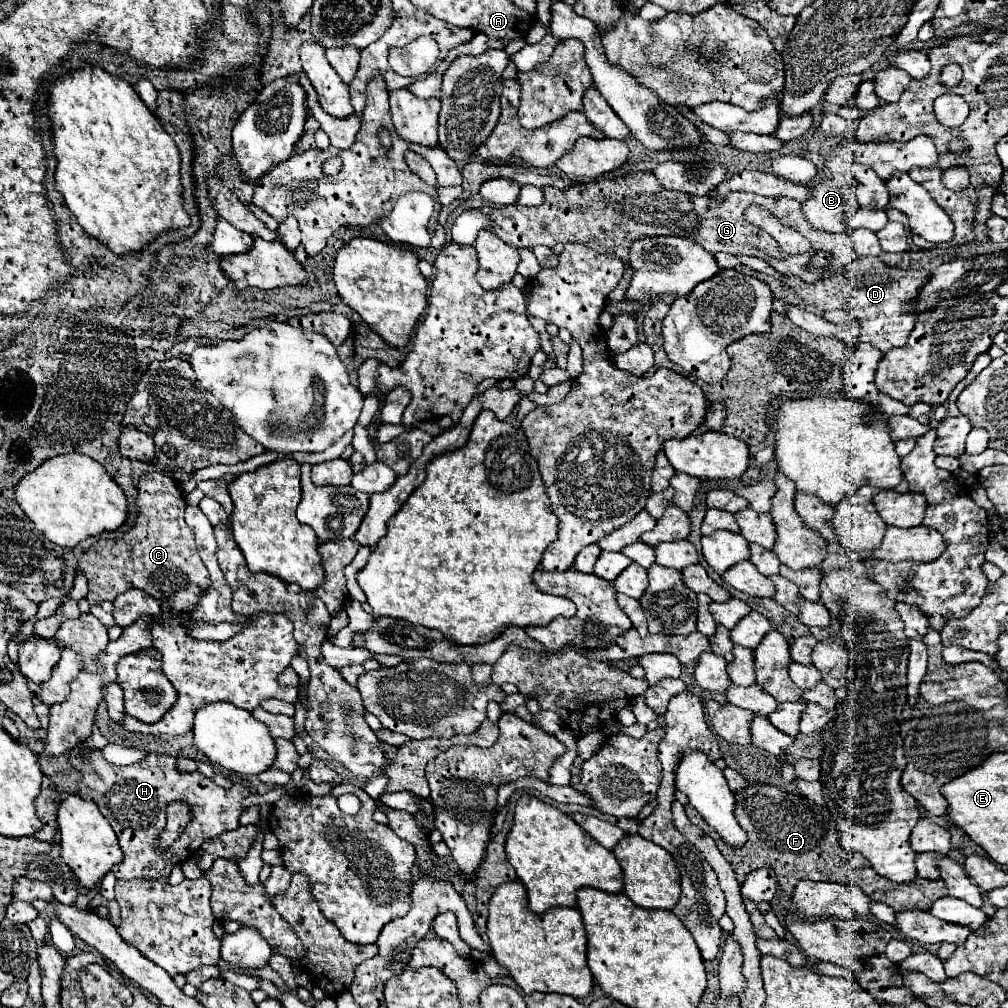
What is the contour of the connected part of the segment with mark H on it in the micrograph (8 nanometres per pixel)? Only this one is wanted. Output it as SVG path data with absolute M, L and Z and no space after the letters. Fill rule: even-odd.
M74 748L68 754L68 760L82 774L82 784L76 794L84 800L96 802L100 806L102 816L110 822L118 836L124 860L116 864L112 872L116 878L122 880L168 878L174 864L182 864L192 854L196 856L206 840L238 828L238 820L244 812L242 800L250 794L250 790L242 784L234 784L230 790L224 790L198 770L180 772L176 758L168 754L148 754L138 764L114 766L104 760L100 750L86 750L86 754L78 754L78 750ZM174 800L184 802L188 806L196 806L196 812L194 818L182 830L180 838L166 850L158 850L156 840L166 826L166 804Z

